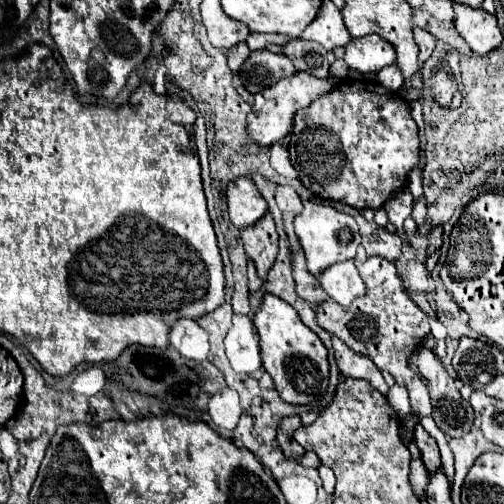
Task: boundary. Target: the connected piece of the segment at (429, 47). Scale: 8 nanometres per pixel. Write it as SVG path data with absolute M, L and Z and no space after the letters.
M414 27L414 41L420 47L420 57L418 59L420 59L420 63L424 63L432 55L432 51L436 47L436 37L432 33L420 29L420 27Z

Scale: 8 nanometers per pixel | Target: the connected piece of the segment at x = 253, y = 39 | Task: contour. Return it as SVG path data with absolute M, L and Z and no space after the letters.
M250 33L248 37L246 37L246 43L248 43L248 47L254 51L254 49L266 49L266 45L268 43L276 43L276 45L282 45L282 43L286 43L288 41L288 37L284 37L284 35L262 35L262 33Z

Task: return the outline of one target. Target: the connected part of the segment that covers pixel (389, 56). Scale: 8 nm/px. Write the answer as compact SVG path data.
M380 35L352 37L350 45L346 45L344 61L350 69L360 73L378 73L386 65L396 63L396 53L394 47Z

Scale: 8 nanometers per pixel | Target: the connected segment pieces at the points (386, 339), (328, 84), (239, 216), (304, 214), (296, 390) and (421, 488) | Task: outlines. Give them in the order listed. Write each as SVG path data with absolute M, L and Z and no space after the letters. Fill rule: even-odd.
M368 257L364 263L356 259L354 263L360 271L362 281L366 283L366 295L354 299L350 307L342 307L334 299L324 301L324 305L316 307L316 321L324 331L338 335L354 351L368 355L376 363L376 367L380 371L388 371L396 379L396 383L406 383L414 415L418 417L430 415L432 405L428 389L408 367L408 355L430 333L428 315L420 307L416 307L414 301L404 291L402 279L398 277L396 265L392 261L386 261L382 257Z
M296 71L294 77L284 77L282 81L274 83L270 89L262 89L262 93L256 93L254 111L248 117L248 135L250 135L250 139L258 141L260 145L270 147L272 143L276 143L278 139L288 135L288 131L292 129L292 117L300 107L308 107L310 101L314 101L314 97L320 97L322 93L328 93L330 89L334 89L334 85L338 81L340 79L334 79L334 77L318 79L310 73Z
M242 175L236 181L230 181L226 187L230 221L240 229L256 223L266 213L266 201L256 189L252 177Z
M314 199L304 201L302 211L294 219L294 227L296 227L298 239L304 247L304 253L306 253L308 271L312 275L318 275L320 271L324 271L326 267L330 267L334 263L356 257L356 249L360 245L360 233L358 233L358 225L356 225L354 217L350 217L344 211L338 211L336 207L328 205L326 201L314 201Z
M264 295L260 309L254 315L254 327L260 337L262 367L274 381L276 391L288 403L310 403L326 393L328 387L328 351L312 329L302 325L298 313L286 301Z
M414 457L412 459L412 469L410 469L409 479L412 481L414 491L416 491L416 497L422 497L424 491L426 491L426 485L428 485L428 473L424 469L421 457Z

